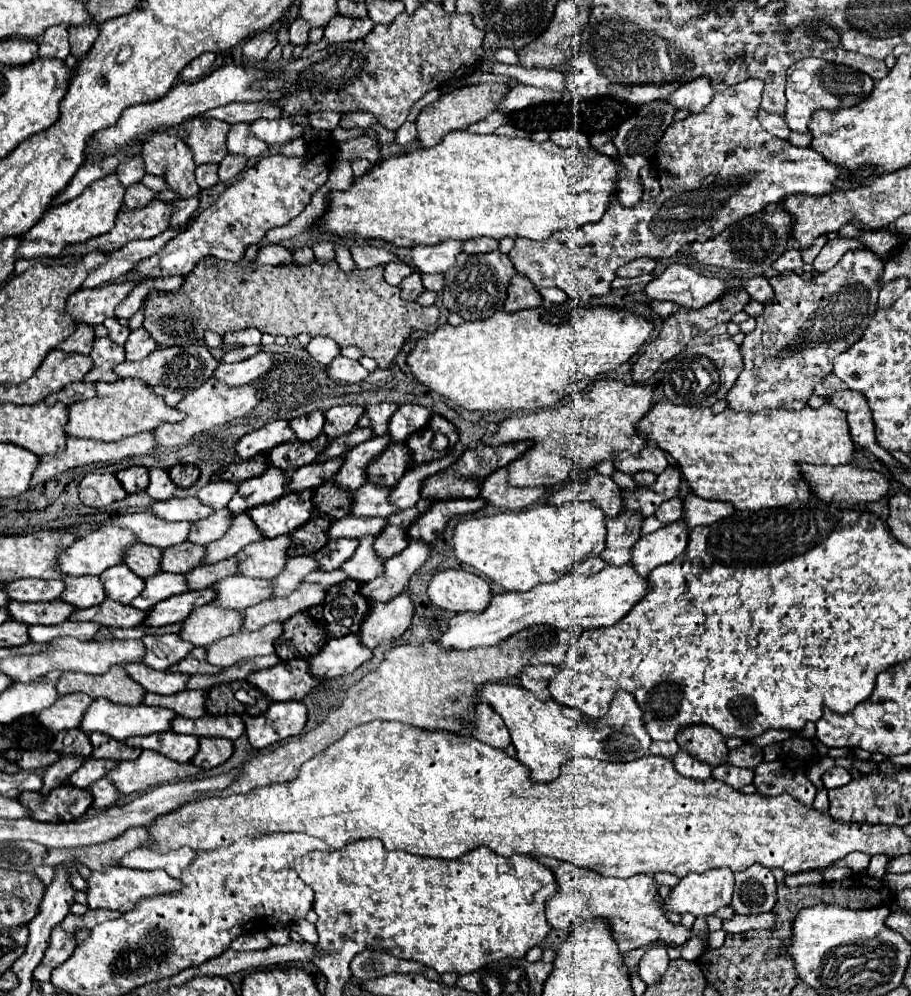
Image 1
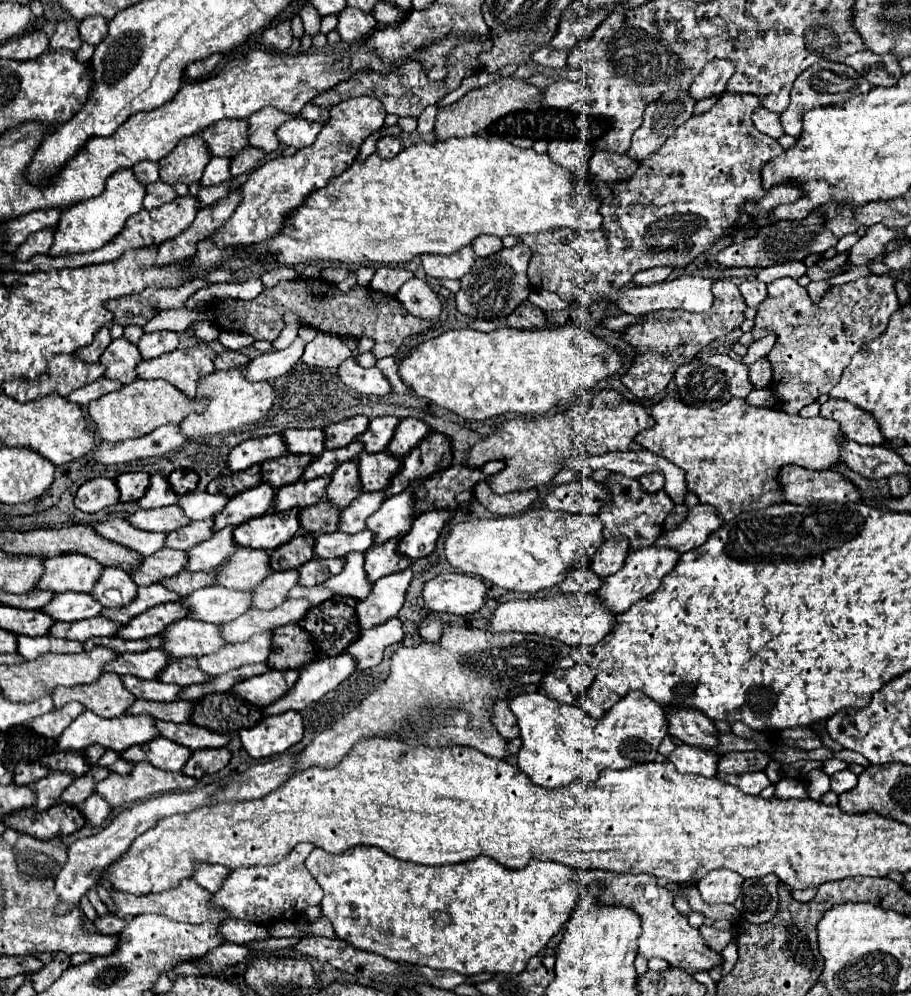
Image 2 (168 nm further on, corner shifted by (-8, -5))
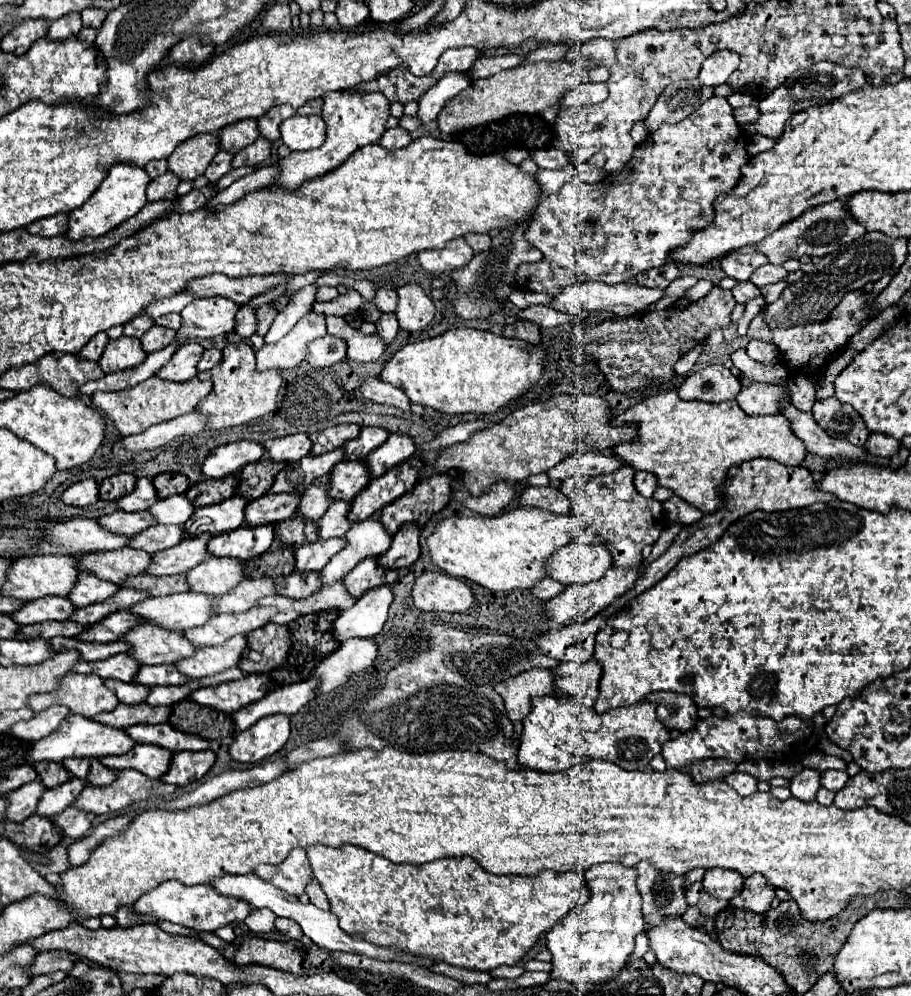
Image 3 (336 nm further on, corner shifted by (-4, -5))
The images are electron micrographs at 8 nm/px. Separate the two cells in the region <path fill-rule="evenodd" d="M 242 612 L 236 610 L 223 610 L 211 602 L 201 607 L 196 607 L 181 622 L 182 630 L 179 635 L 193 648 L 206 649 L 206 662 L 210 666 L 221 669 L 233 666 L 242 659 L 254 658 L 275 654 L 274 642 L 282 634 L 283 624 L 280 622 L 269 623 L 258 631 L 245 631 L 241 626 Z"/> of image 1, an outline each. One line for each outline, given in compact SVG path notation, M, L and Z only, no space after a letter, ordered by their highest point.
M211 602L196 607L181 622L182 630L179 635L193 648L203 647L225 639L242 630L242 612L236 610L223 610Z
M280 622L269 623L258 631L240 630L210 645L206 649L206 662L227 669L242 659L275 654L274 642L282 630Z

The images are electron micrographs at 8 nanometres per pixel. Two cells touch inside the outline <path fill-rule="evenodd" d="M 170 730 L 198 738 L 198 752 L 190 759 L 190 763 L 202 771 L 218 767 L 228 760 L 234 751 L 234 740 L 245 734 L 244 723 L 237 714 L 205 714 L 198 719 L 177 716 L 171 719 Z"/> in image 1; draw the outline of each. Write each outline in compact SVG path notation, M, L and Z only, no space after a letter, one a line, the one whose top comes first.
M205 714L198 719L177 716L171 719L170 730L195 738L224 738L232 742L245 734L244 723L237 714L223 716Z
M198 738L198 752L190 763L201 770L212 769L232 756L233 742L224 738Z

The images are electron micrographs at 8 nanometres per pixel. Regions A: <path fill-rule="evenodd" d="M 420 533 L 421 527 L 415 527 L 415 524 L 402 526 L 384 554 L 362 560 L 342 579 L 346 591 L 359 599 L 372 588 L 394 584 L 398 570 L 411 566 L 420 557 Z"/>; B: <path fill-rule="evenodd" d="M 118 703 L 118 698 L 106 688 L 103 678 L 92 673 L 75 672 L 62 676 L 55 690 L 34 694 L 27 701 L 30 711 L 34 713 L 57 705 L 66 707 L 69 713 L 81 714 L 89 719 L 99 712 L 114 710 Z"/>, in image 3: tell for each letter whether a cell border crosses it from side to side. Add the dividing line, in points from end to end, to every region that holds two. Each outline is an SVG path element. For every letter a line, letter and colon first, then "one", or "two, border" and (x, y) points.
A: two, border (377, 558), (377, 563), (382, 567), (393, 568), (397, 571)
B: one

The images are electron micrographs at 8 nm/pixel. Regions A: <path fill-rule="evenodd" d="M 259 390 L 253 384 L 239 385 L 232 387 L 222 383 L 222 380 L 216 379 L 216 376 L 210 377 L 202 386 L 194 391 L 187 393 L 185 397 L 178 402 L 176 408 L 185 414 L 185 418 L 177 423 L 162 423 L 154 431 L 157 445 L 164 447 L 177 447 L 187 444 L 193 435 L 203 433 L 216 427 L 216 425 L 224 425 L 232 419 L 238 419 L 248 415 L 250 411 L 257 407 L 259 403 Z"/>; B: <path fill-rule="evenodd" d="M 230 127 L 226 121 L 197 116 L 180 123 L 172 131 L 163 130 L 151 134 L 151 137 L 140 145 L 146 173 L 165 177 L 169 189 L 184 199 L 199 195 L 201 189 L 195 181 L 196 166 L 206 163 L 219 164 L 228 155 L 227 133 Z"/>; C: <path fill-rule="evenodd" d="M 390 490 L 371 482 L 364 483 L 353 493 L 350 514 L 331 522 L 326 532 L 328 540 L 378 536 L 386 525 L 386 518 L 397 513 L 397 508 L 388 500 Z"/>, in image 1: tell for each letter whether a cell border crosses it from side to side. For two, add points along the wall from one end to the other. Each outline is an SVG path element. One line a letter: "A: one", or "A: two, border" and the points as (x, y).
A: one
B: two, border (174, 130), (192, 151), (193, 161), (197, 165)
C: two, border (350, 514), (358, 517), (381, 516), (385, 518)

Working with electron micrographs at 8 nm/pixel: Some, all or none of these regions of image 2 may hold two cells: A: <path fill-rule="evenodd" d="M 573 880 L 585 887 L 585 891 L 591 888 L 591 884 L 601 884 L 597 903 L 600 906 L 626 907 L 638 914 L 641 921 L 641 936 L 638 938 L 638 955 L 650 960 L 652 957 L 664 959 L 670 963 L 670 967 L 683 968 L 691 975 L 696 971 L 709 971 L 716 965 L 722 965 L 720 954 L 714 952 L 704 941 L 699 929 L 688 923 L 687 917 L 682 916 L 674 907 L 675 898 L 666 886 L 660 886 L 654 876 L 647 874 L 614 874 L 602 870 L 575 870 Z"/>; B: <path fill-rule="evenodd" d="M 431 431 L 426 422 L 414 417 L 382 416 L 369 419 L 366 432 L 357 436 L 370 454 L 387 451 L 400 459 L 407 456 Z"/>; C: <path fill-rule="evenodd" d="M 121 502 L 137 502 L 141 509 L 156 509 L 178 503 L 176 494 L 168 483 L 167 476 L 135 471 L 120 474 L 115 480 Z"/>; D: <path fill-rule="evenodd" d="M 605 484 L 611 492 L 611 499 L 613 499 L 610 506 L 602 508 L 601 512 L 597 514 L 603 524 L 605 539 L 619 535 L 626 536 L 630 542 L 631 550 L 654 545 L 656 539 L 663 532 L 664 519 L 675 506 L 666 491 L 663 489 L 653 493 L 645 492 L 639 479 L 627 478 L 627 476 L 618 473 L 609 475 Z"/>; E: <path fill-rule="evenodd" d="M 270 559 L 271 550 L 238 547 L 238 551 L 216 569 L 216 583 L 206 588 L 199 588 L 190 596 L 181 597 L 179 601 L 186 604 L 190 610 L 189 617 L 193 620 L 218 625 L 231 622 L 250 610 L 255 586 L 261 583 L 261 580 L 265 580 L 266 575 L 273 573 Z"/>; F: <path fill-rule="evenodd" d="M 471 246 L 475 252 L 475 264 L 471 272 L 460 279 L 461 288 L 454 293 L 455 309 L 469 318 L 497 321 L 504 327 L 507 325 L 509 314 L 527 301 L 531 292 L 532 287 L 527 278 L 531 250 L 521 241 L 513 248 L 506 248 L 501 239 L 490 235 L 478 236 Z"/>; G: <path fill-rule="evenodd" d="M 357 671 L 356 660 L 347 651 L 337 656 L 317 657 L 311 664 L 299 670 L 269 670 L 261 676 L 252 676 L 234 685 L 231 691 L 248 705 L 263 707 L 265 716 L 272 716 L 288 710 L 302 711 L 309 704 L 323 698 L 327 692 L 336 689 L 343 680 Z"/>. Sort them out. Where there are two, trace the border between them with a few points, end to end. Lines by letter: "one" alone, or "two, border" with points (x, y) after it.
A: one
B: two, border (399, 419), (394, 428), (393, 436), (387, 444), (387, 450)
C: two, border (151, 475), (149, 485), (137, 500), (138, 502)
D: one
E: two, border (216, 582), (230, 589), (252, 591)
F: two, border (505, 247), (485, 257), (476, 258)
G: two, border (299, 671), (299, 676), (293, 686), (276, 701), (263, 707)

